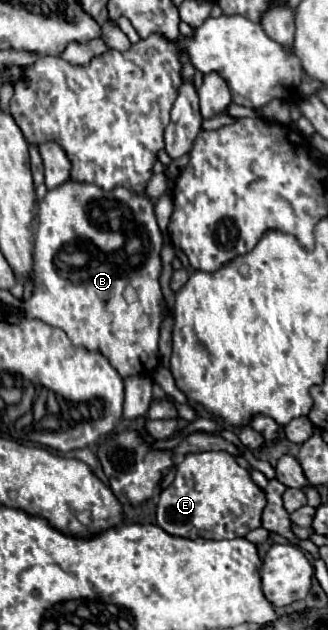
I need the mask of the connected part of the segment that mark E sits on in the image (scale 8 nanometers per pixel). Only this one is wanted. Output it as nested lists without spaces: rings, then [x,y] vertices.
[[[226,451],[188,453],[176,469],[176,479],[162,491],[158,501],[158,525],[186,539],[234,539],[258,529],[262,509],[266,505],[264,491],[252,481],[250,473]]]

